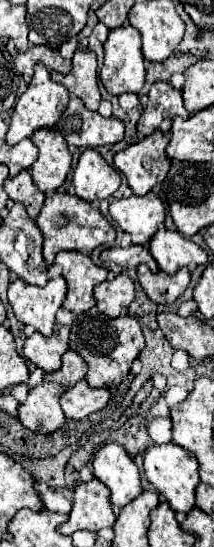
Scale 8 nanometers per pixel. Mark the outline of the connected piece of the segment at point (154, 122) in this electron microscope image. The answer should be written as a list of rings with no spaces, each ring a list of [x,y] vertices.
[[[155,82],[149,90],[149,102],[137,122],[137,130],[145,136],[153,134],[155,130],[169,132],[175,116],[189,118],[189,112],[183,106],[181,90],[175,90],[167,82]]]

